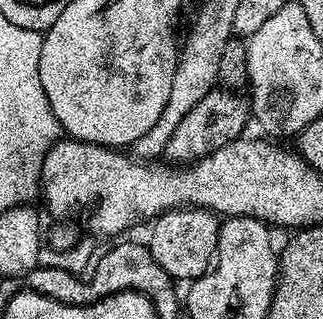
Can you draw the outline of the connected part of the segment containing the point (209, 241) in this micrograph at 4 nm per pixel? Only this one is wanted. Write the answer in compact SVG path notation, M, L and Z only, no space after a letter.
M173 208L152 221L153 229L149 232L147 243L151 258L159 262L163 270L174 281L192 282L198 280L204 272L209 271L214 256L217 255L217 239L221 229L218 217L206 208Z

